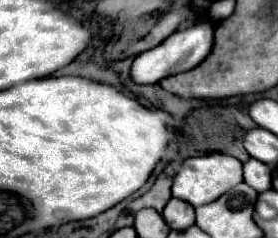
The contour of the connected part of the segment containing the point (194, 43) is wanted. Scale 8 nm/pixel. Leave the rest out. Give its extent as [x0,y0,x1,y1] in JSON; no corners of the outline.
[131,20,213,84]

